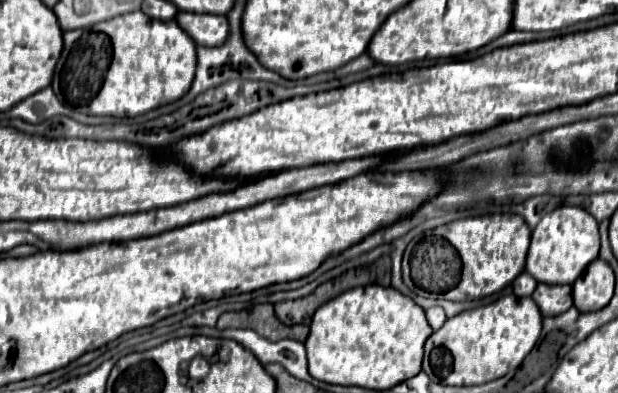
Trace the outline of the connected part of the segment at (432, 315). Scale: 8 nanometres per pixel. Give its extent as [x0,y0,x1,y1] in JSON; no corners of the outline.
[427,306,447,330]

